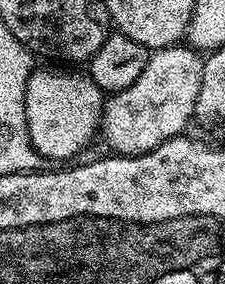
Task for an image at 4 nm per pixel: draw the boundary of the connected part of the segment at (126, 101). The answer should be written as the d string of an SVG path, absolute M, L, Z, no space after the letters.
M188 44L169 45L150 52L143 75L123 91L112 94L101 110L100 136L114 154L137 157L140 153L159 147L164 141L180 137L195 117L195 103L199 99L199 83L203 83L202 54Z

